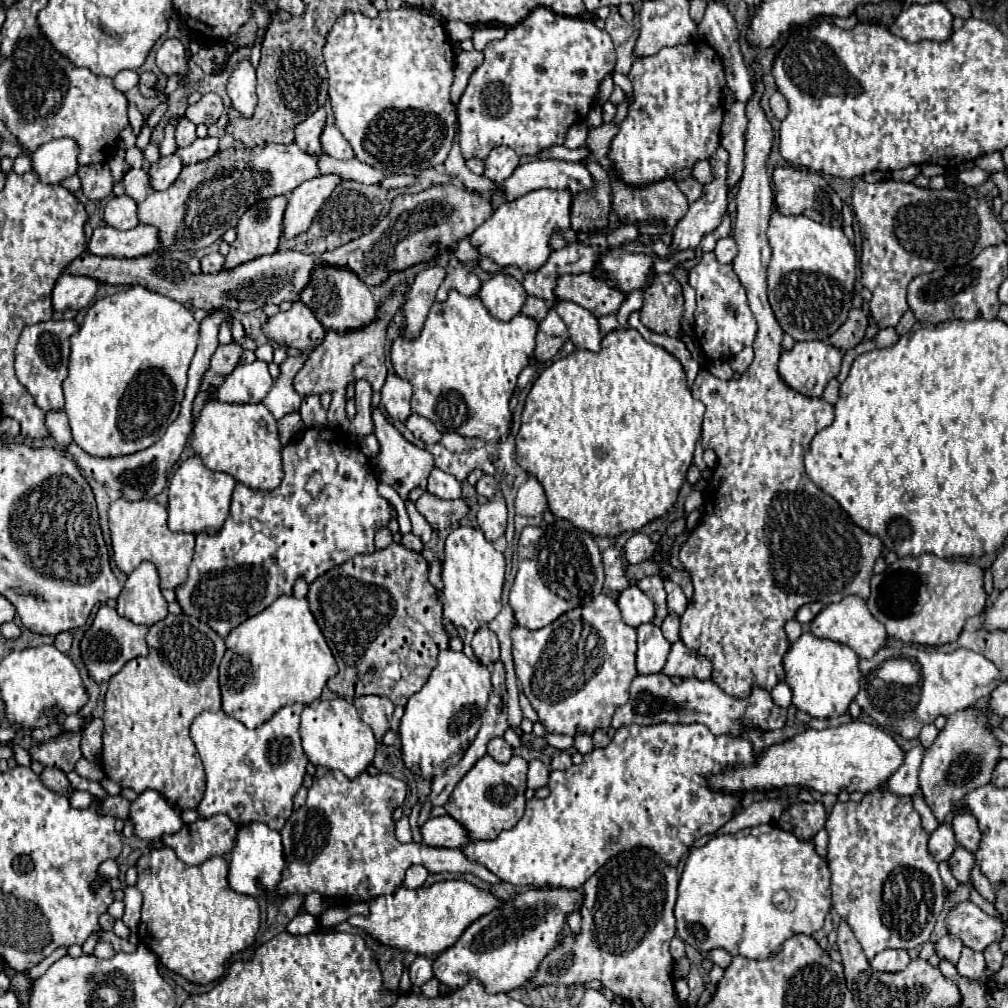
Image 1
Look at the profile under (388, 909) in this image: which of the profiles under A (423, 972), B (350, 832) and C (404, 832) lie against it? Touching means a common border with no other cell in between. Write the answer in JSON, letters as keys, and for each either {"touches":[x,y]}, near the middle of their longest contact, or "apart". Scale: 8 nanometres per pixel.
{"A":{"touches":[425,955]},"B":{"touches":[385,894]},"C":"apart"}

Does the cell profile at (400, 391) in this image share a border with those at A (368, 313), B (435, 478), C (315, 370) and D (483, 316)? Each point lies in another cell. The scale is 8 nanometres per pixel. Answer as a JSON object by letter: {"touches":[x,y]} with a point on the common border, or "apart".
{"A":"apart","B":"apart","C":{"touches":[384,382]},"D":{"touches":[411,386]}}

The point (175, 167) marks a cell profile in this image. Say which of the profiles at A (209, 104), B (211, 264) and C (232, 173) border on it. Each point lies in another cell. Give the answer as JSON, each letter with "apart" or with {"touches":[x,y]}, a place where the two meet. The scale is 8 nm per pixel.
{"A":"apart","B":"apart","C":{"touches":[171,183]}}

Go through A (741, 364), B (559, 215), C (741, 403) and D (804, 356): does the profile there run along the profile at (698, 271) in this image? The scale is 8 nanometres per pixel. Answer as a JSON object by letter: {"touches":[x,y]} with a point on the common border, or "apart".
{"A":{"touches":[740,350]},"B":"apart","C":{"touches":[747,300]},"D":"apart"}

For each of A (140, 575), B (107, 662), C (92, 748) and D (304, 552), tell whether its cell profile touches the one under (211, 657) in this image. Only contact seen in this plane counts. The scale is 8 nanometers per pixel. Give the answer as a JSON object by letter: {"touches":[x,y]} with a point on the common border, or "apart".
{"A":{"touches":[159,620]},"B":{"touches":[133,658]},"C":{"touches":[101,737]},"D":{"touches":[205,623]}}

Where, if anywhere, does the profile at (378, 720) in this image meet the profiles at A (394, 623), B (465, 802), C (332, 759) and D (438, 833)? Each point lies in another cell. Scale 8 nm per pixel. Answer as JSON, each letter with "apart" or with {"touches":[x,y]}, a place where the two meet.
{"A":{"touches":[376,694]},"B":"apart","C":{"touches":[363,721]},"D":"apart"}

